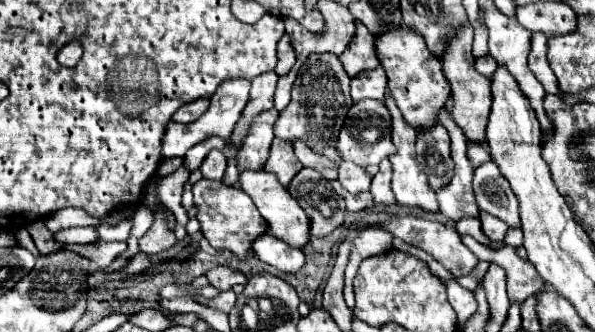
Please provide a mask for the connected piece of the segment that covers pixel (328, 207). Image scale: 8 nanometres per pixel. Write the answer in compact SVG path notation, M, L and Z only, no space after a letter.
M304 167L298 177L290 181L288 191L306 211L310 219L310 233L314 237L326 237L344 223L344 199L316 169Z

